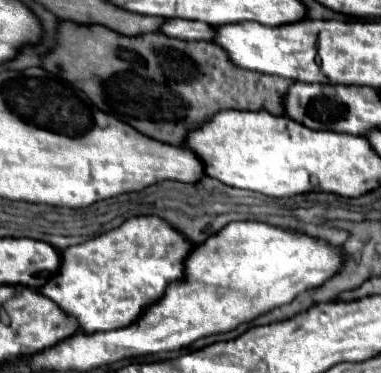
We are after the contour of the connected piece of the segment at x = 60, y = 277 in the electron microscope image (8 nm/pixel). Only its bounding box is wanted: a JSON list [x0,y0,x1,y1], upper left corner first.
[39,216,191,334]

